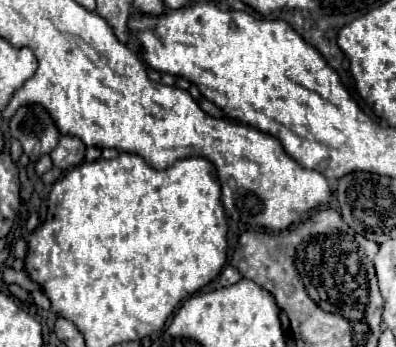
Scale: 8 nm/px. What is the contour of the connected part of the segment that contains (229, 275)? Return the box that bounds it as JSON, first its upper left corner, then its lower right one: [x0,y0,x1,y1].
[220,266,242,286]

